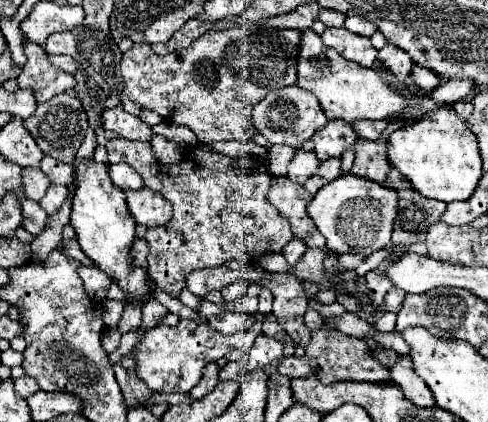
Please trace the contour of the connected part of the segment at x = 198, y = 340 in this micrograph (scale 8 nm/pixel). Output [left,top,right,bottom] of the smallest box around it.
[136,320,262,394]

